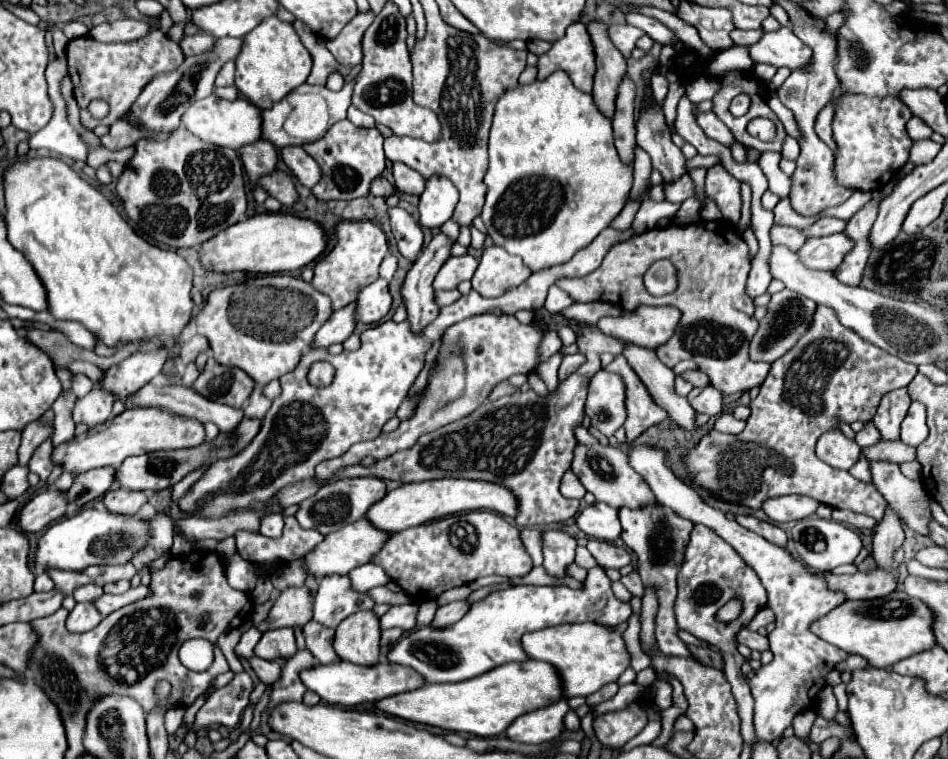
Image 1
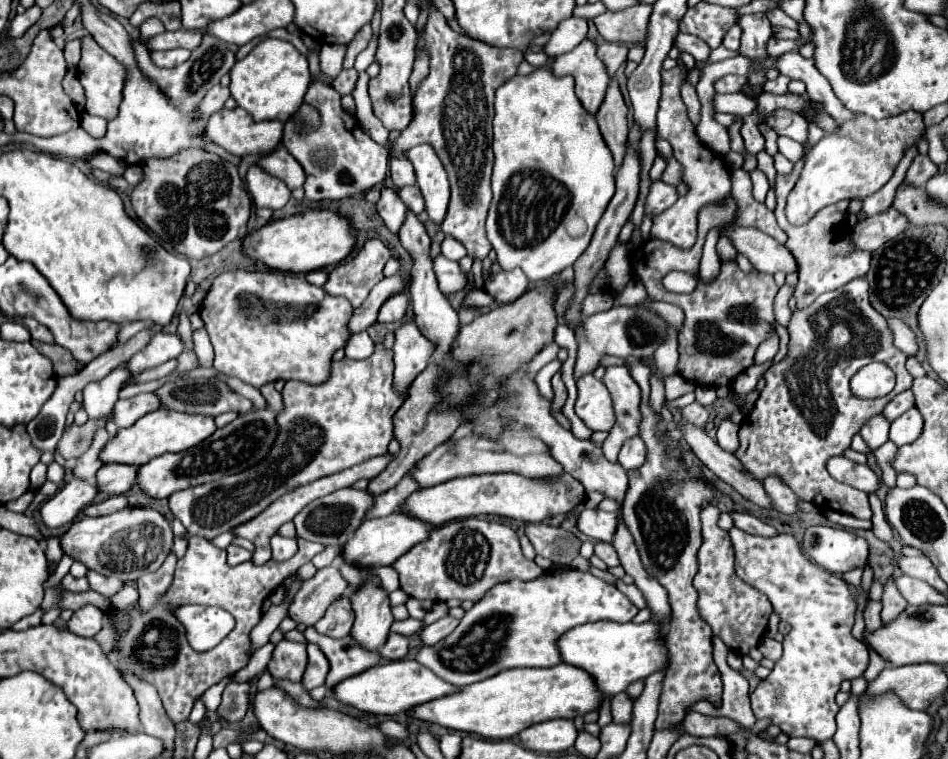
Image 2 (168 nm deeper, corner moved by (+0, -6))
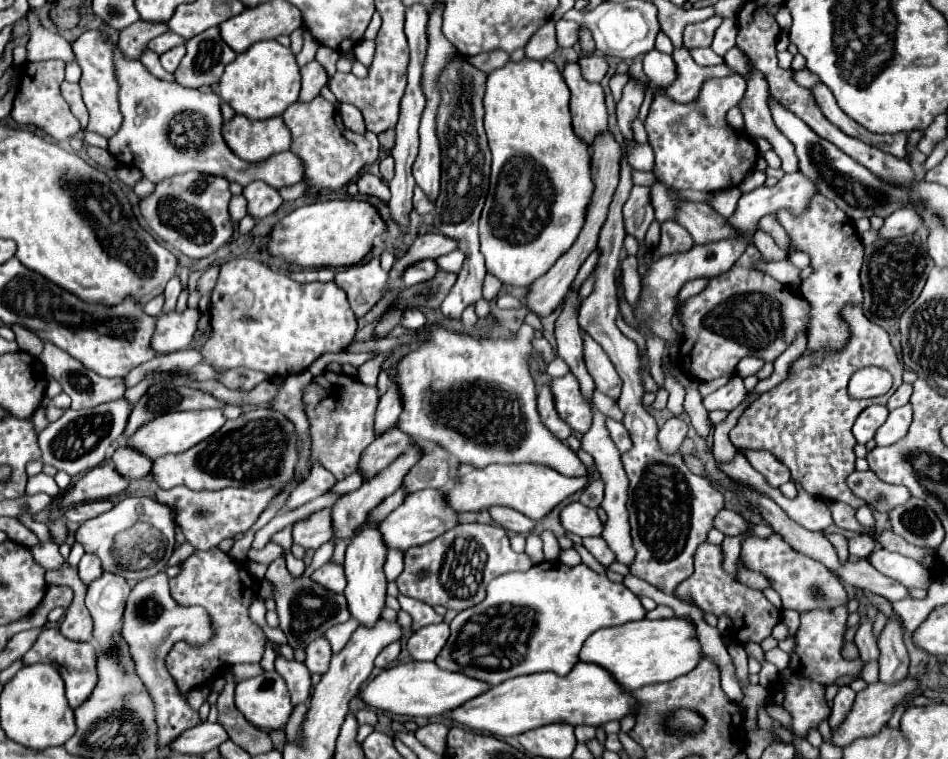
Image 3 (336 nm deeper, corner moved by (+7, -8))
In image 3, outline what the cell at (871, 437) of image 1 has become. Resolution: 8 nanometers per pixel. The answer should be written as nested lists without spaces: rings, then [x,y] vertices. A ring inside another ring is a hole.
[[[871,405],[871,407],[867,407],[867,409],[857,417],[857,421],[855,421],[855,425],[853,425],[853,435],[855,435],[857,443],[865,445],[869,439],[873,439],[875,431],[885,423],[887,413],[889,413],[887,405]]]

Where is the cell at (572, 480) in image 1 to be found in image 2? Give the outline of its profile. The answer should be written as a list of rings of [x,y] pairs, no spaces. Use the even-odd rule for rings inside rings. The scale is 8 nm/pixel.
[[[498,473],[498,475],[470,475],[470,477],[458,477],[450,479],[446,483],[418,489],[414,491],[402,505],[400,511],[430,523],[434,527],[440,527],[442,523],[454,521],[454,519],[466,519],[476,515],[500,515],[524,523],[544,521],[550,515],[560,515],[570,511],[574,505],[584,501],[584,487],[578,483],[572,475],[562,475],[558,479],[538,481],[538,479],[522,479],[522,475],[510,475],[510,473]]]

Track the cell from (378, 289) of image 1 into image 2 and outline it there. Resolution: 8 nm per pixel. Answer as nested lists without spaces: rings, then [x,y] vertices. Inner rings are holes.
[[[396,293],[392,297],[388,297],[380,311],[378,311],[378,323],[390,323],[390,321],[400,321],[406,315],[406,307],[408,307],[408,295],[404,293]]]

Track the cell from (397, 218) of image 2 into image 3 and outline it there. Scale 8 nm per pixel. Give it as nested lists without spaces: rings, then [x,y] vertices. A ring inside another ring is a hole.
[[[361,173],[359,179],[357,179],[357,187],[359,187],[359,193],[361,195],[375,195],[377,199],[381,201],[389,201],[389,187],[383,179],[375,177],[373,173]]]

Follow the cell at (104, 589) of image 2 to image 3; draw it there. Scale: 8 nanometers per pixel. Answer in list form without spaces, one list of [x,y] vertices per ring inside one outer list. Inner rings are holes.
[[[91,553],[83,555],[83,559],[79,561],[79,577],[81,577],[81,581],[85,585],[95,581],[95,577],[99,577],[101,571],[103,571],[101,569],[101,561],[95,555],[91,555]]]

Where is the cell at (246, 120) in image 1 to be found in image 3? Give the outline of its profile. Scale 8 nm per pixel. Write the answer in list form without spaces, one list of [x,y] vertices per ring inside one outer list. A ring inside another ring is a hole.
[[[235,115],[223,125],[223,137],[243,161],[267,161],[271,155],[289,151],[291,147],[291,131],[287,131],[283,117],[251,121]]]

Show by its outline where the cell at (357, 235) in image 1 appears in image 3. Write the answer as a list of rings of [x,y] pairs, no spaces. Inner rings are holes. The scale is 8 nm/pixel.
[[[379,259],[335,273],[335,283],[345,289],[349,305],[357,317],[363,317],[385,293],[389,273],[379,267]]]

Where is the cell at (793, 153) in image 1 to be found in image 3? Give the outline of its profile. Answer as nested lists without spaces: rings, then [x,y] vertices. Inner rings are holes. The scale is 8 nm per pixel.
[[[757,69],[751,71],[751,77],[747,79],[747,93],[743,101],[739,103],[743,117],[745,117],[745,131],[757,139],[763,137],[771,143],[773,151],[781,157],[783,161],[783,171],[785,173],[795,173],[797,167],[797,155],[793,149],[793,143],[775,127],[771,113],[767,109],[767,81],[763,81],[761,73]]]

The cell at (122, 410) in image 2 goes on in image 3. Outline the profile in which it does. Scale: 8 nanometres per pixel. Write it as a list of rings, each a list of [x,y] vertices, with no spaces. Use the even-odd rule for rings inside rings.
[[[125,399],[109,401],[93,409],[79,409],[79,411],[67,409],[55,423],[51,423],[39,433],[41,461],[53,465],[57,471],[65,471],[71,477],[91,471],[95,465],[103,463],[107,447],[123,435],[129,413],[131,405]]]

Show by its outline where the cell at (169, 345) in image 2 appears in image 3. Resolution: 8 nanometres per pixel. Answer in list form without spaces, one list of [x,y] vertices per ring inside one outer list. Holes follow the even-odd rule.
[[[187,307],[183,313],[177,313],[175,309],[165,313],[157,319],[157,329],[153,337],[153,349],[157,353],[175,353],[181,349],[187,349],[193,341],[193,335],[197,331],[197,323],[201,319],[199,309]]]

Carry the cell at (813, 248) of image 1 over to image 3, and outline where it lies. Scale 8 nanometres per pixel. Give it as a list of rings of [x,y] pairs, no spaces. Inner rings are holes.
[[[897,209],[891,217],[885,219],[881,227],[881,237],[891,239],[891,237],[901,237],[901,235],[911,235],[923,225],[923,217],[917,209]]]

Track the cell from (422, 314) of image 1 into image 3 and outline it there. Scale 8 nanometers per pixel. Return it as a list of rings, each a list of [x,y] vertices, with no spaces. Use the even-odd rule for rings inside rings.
[[[391,379],[389,391],[381,397],[377,413],[375,413],[375,437],[381,437],[385,431],[389,431],[401,413],[401,401],[399,401],[399,391],[395,389],[395,383]]]

